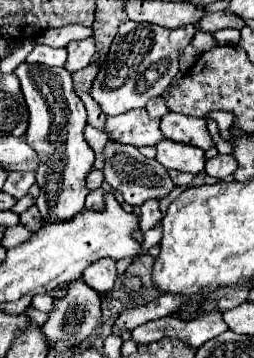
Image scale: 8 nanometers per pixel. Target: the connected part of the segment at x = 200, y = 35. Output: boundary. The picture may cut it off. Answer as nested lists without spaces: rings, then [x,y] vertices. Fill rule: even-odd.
[[[196,32],[194,40],[192,40],[192,46],[196,46],[200,52],[206,52],[206,50],[214,48],[214,44],[216,44],[216,40],[208,32]]]

